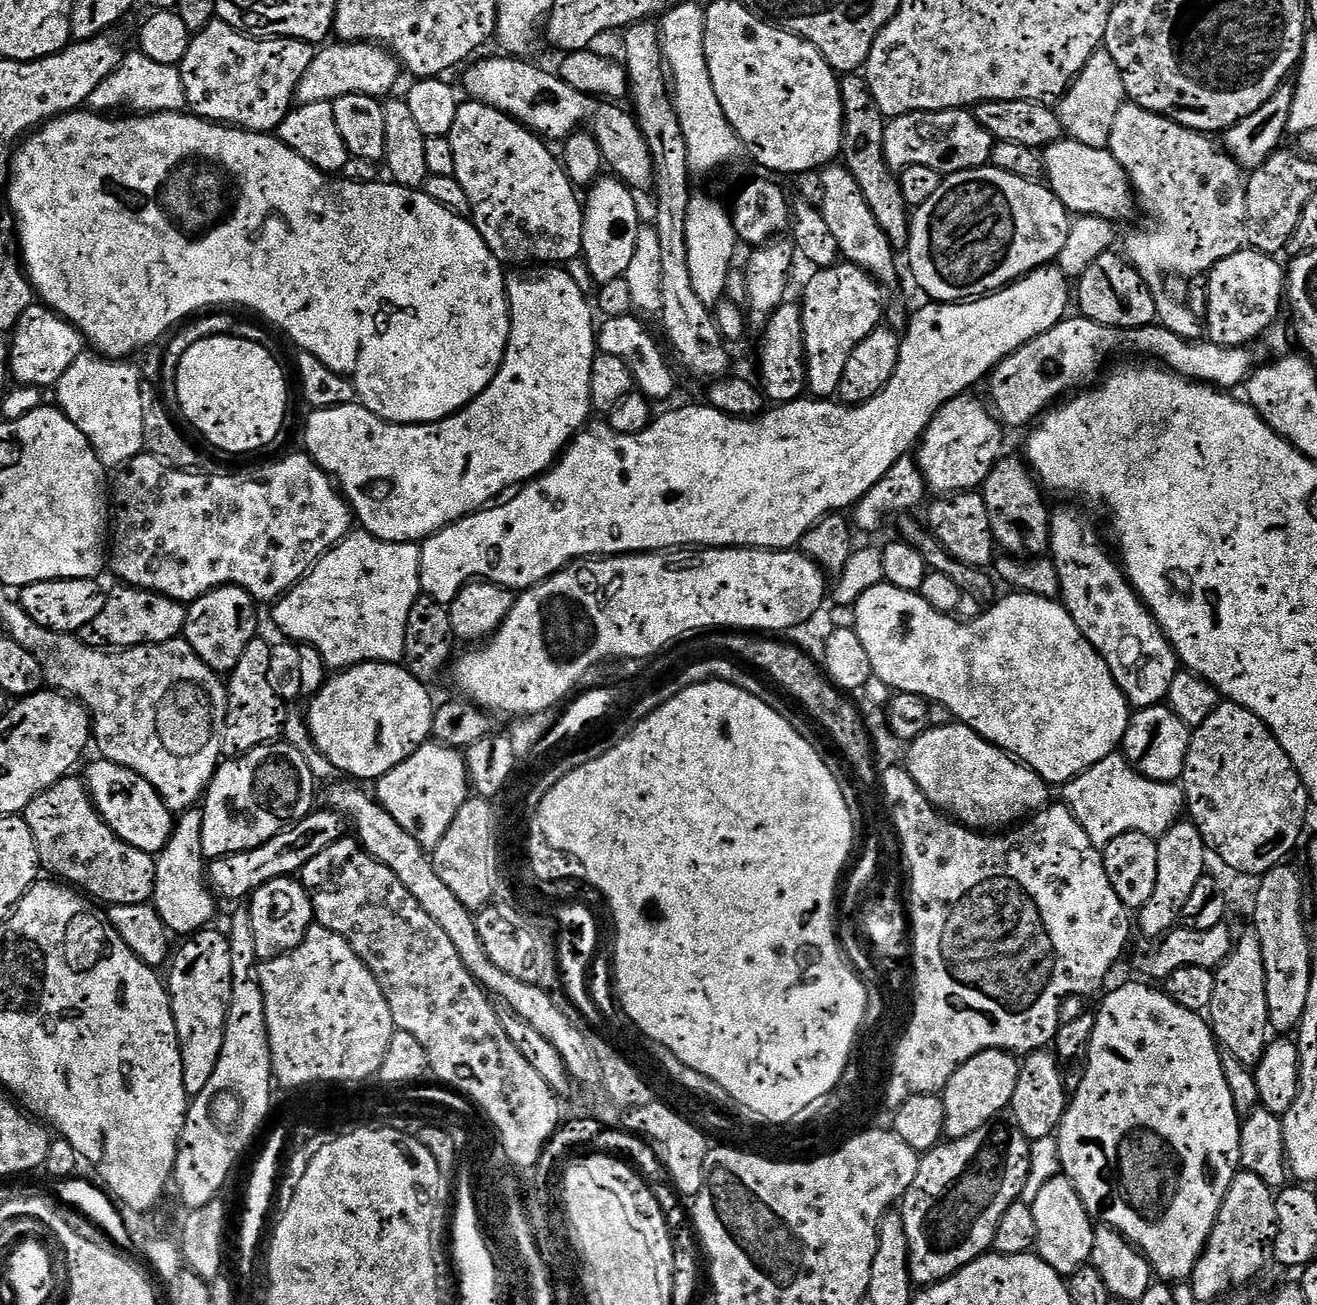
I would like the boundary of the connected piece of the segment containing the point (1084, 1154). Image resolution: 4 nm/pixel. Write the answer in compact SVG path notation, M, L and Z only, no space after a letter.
M1124 984L1121 988L1116 988L1104 1001L1100 1004L1100 1009L1095 1009L1096 1025L1094 1026L1094 1038L1090 1038L1090 1054L1088 1055L1088 1065L1086 1066L1086 1074L1082 1078L1082 1082L1071 1093L1068 1101L1068 1108L1064 1111L1064 1117L1058 1129L1058 1139L1060 1141L1060 1166L1063 1175L1068 1177L1070 1183L1074 1186L1074 1190L1078 1190L1078 1194L1082 1198L1082 1204L1086 1206L1086 1210L1091 1214L1093 1221L1099 1222L1103 1227L1118 1230L1125 1236L1132 1245L1141 1252L1144 1257L1152 1264L1152 1271L1161 1281L1173 1282L1172 1280L1187 1281L1192 1275L1194 1266L1198 1262L1198 1258L1204 1253L1204 1244L1208 1240L1210 1230L1214 1226L1214 1222L1218 1218L1218 1210L1222 1206L1222 1202L1226 1198L1226 1190L1230 1190L1230 1182L1235 1178L1237 1172L1241 1171L1240 1166L1240 1125L1242 1123L1241 1113L1238 1106L1234 1102L1234 1094L1230 1094L1230 1086L1226 1082L1226 1074L1222 1068L1222 1048L1215 1036L1212 1035L1211 1023L1201 1013L1191 1012L1182 1006L1178 1006L1178 1002L1174 1002L1168 993L1159 987L1148 984Z

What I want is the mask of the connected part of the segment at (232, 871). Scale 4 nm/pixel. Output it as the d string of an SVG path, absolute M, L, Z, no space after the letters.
M313 810L309 816L302 818L291 828L285 828L283 832L279 832L274 838L270 838L270 842L262 846L235 852L229 856L215 857L206 868L215 895L221 901L247 901L252 893L266 886L266 882L295 877L306 866L306 862L310 862L310 858L318 858L318 854L326 850L326 846L345 839L345 817L331 810L323 811Z

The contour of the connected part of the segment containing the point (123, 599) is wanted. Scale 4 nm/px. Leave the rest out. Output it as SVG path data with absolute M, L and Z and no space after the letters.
M116 586L113 592L107 593L102 614L94 618L86 626L82 626L79 632L80 640L91 648L103 648L105 650L123 650L126 648L136 648L139 644L161 644L177 639L183 633L184 623L188 617L188 609L179 600L171 600L157 592L147 592L141 588L130 588L127 586Z

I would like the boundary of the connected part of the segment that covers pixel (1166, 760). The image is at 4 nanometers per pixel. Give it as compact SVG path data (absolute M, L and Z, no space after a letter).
M1167 703L1155 704L1131 713L1122 741L1122 755L1137 772L1163 784L1177 783L1184 775L1186 754L1190 750L1193 729L1189 728Z

